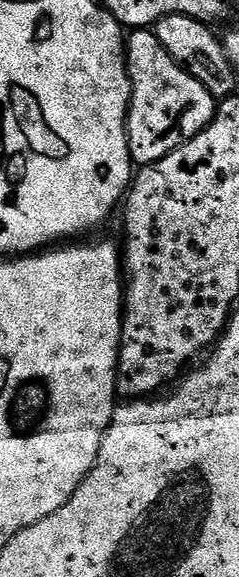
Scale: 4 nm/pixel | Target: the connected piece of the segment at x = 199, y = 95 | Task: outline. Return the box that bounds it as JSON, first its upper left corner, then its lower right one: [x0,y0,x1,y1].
[126,29,214,167]

